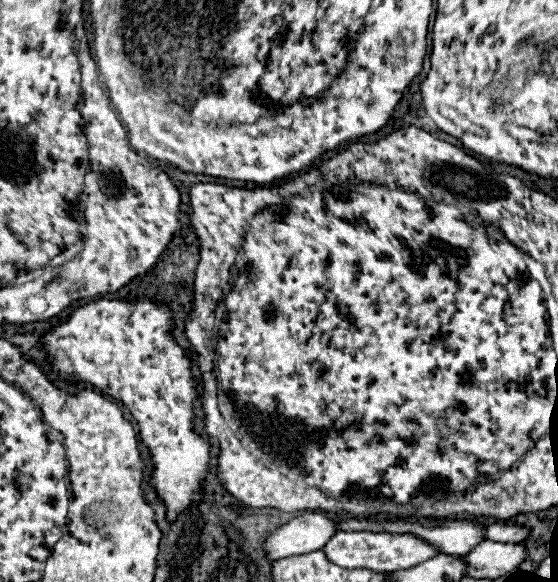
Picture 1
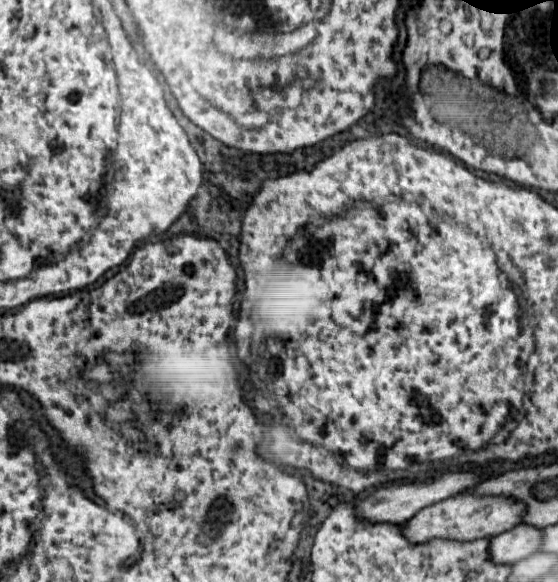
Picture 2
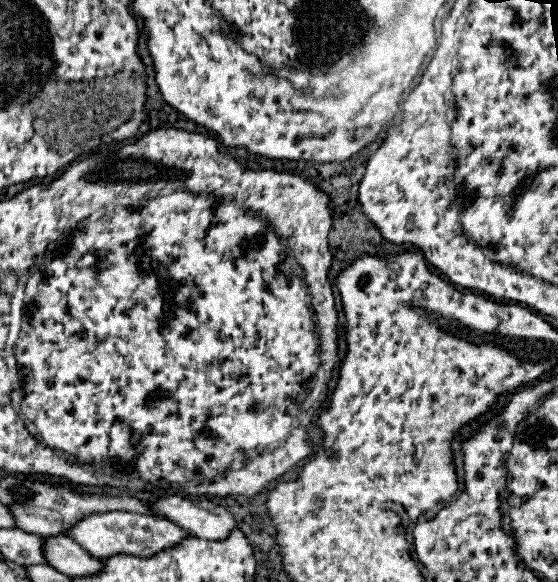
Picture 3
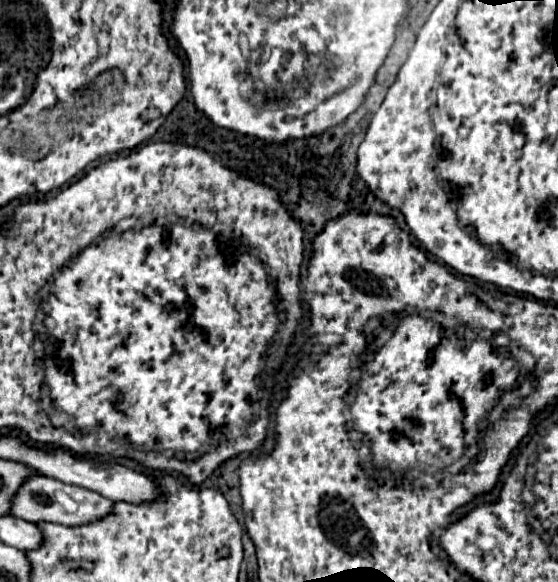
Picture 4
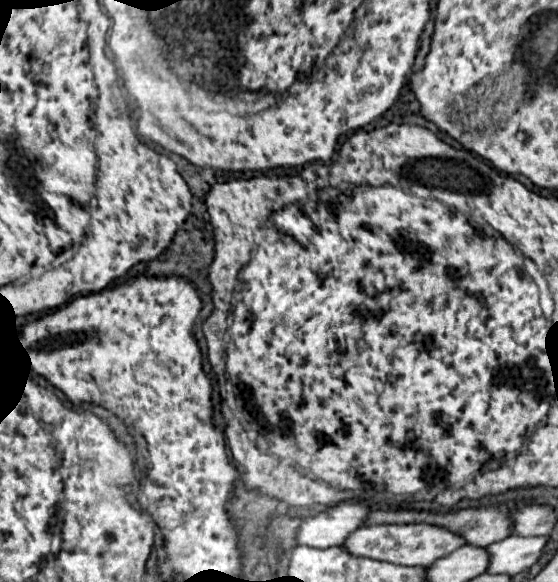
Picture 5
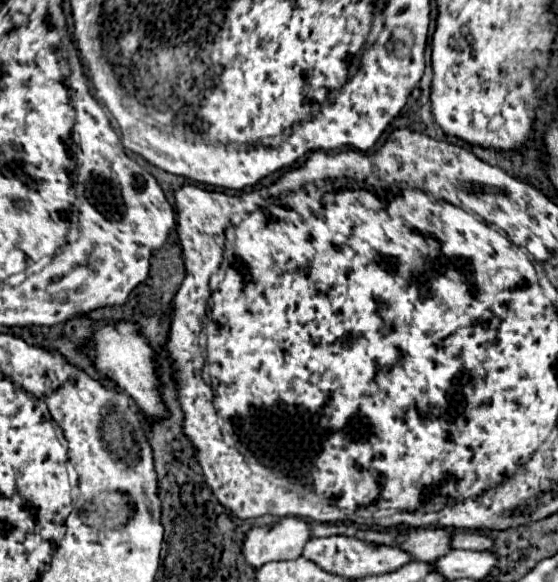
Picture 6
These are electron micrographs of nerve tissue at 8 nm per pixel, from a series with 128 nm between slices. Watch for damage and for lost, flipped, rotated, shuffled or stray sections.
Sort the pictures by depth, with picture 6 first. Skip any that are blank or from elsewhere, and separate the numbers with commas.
6, 1, 5, 3, 2, 4

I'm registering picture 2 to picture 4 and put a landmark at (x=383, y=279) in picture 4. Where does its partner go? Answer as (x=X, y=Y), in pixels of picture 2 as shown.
(x=174, y=279)

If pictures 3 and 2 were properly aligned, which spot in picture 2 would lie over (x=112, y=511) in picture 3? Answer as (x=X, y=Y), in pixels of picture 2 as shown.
(x=445, y=511)

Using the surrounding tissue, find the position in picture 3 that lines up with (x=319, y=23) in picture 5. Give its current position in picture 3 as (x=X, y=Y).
(x=238, y=23)

